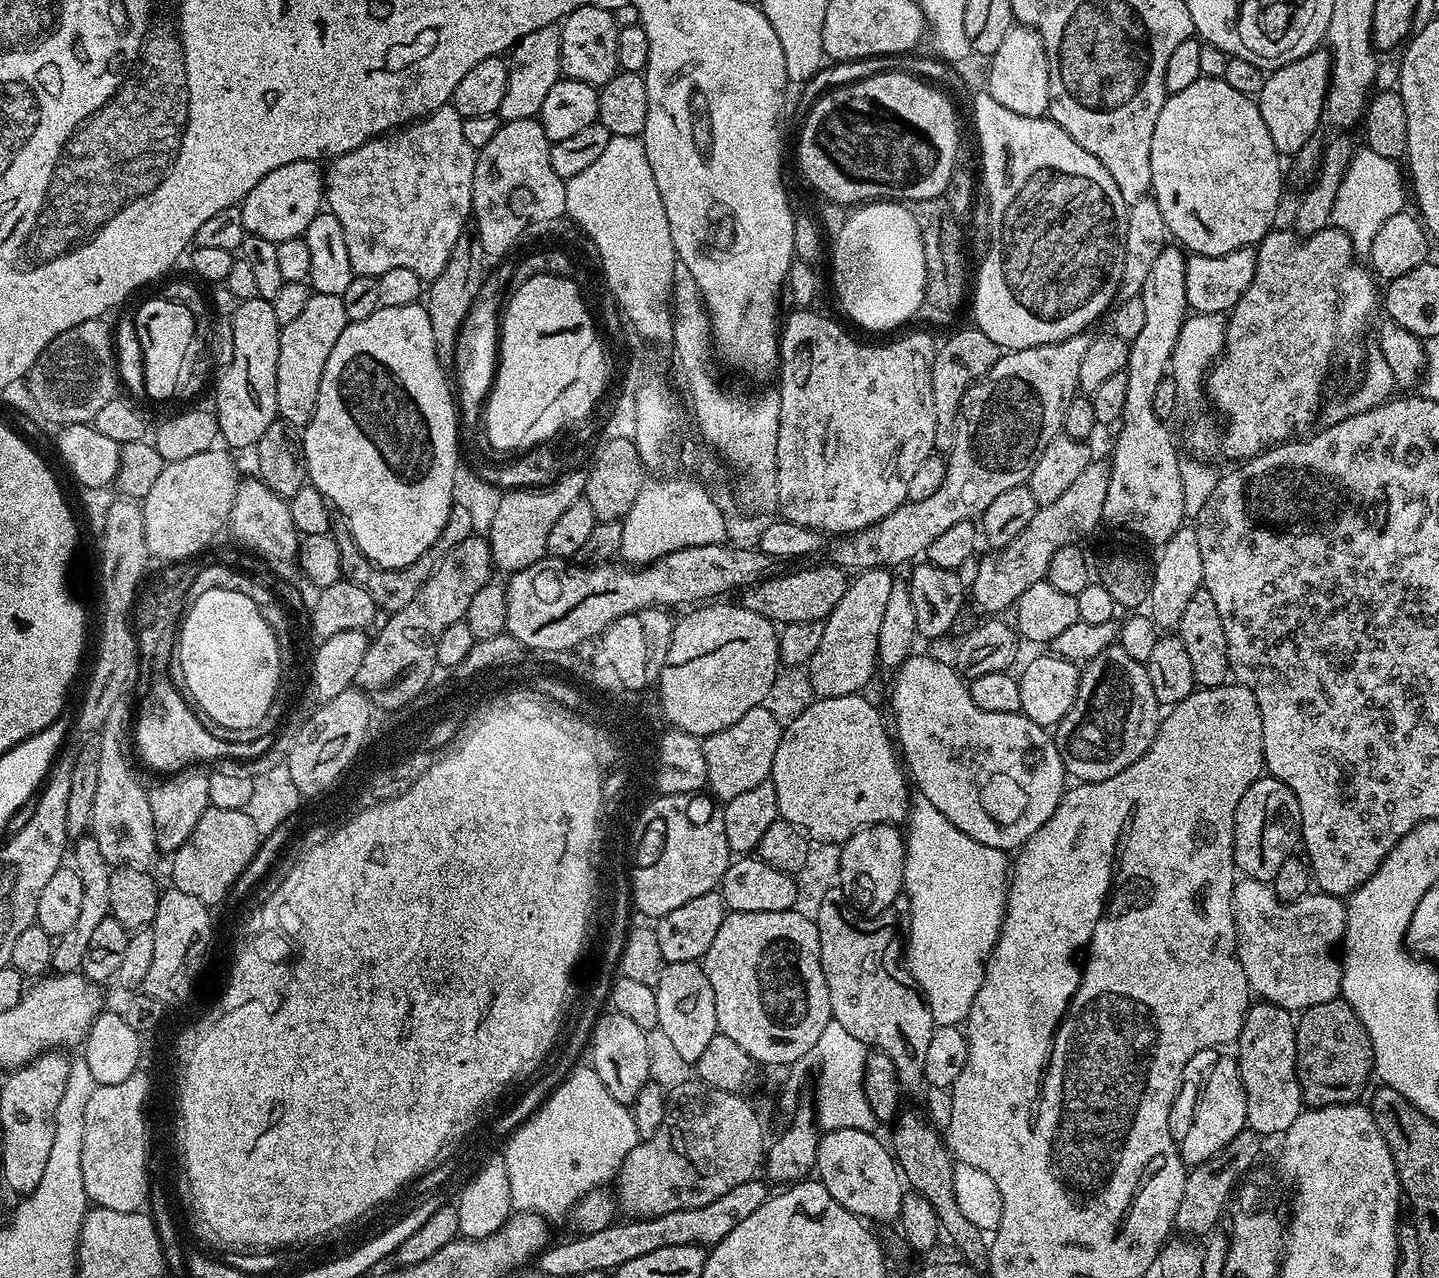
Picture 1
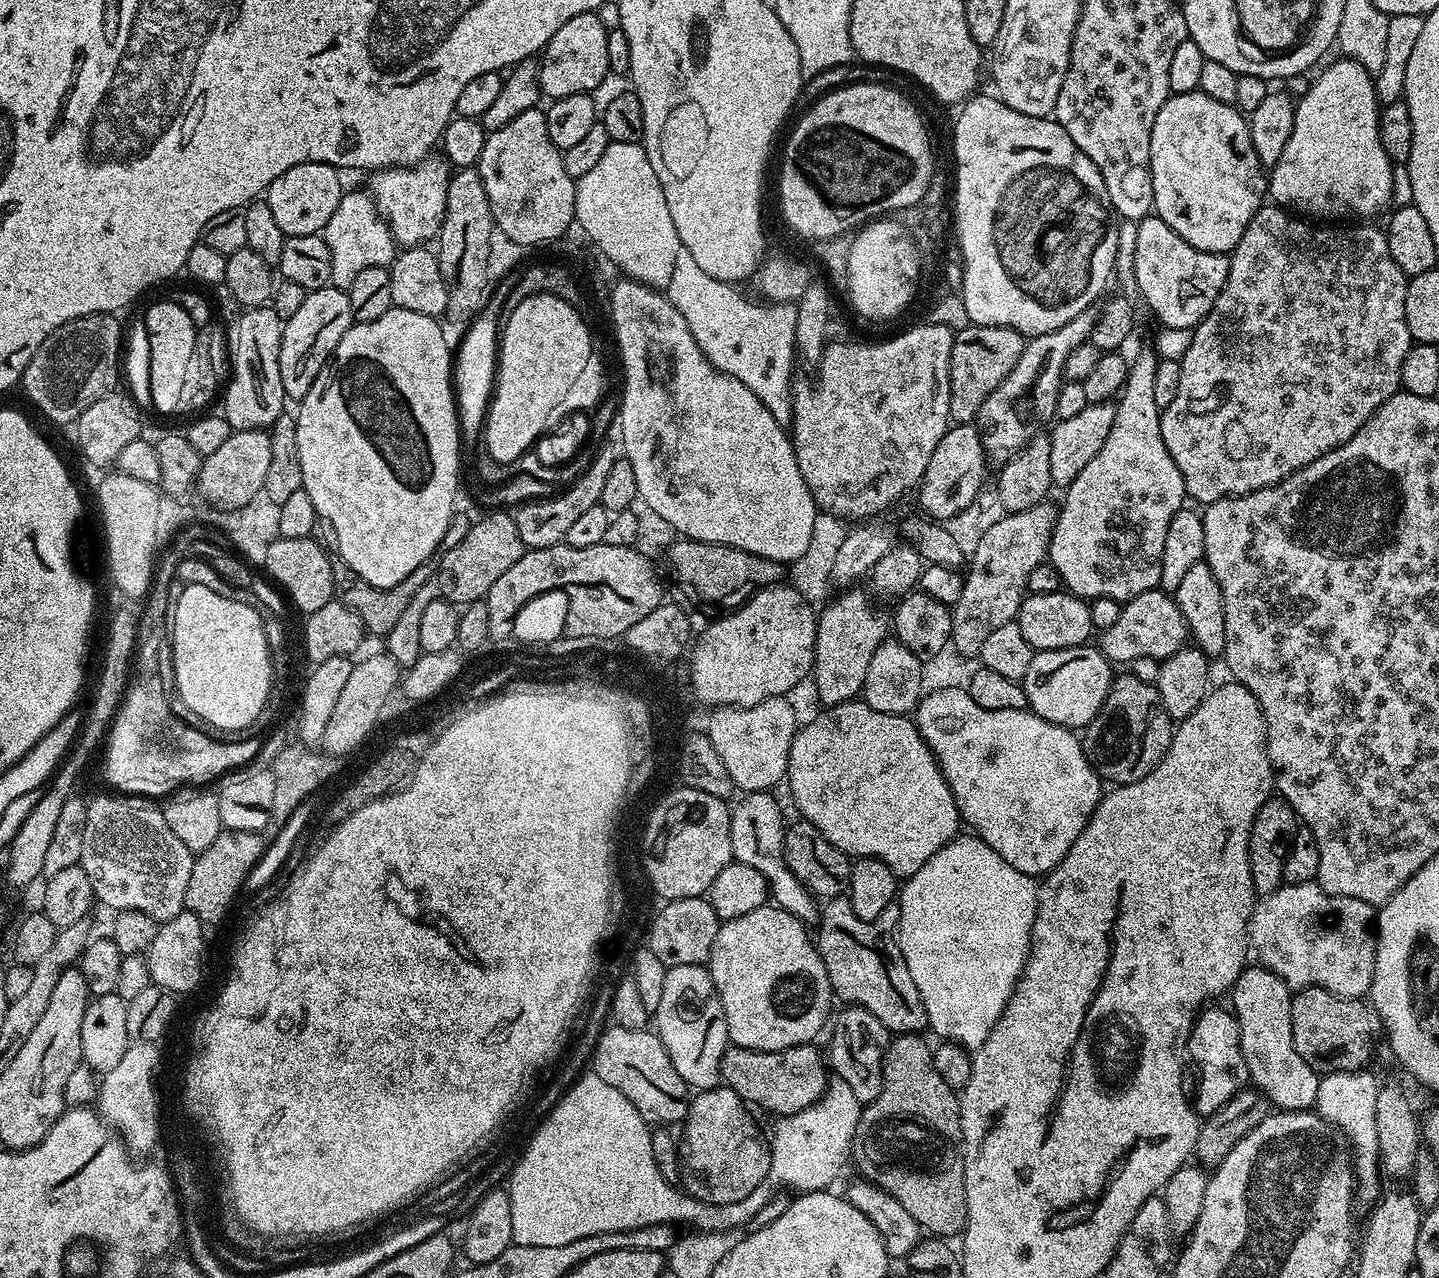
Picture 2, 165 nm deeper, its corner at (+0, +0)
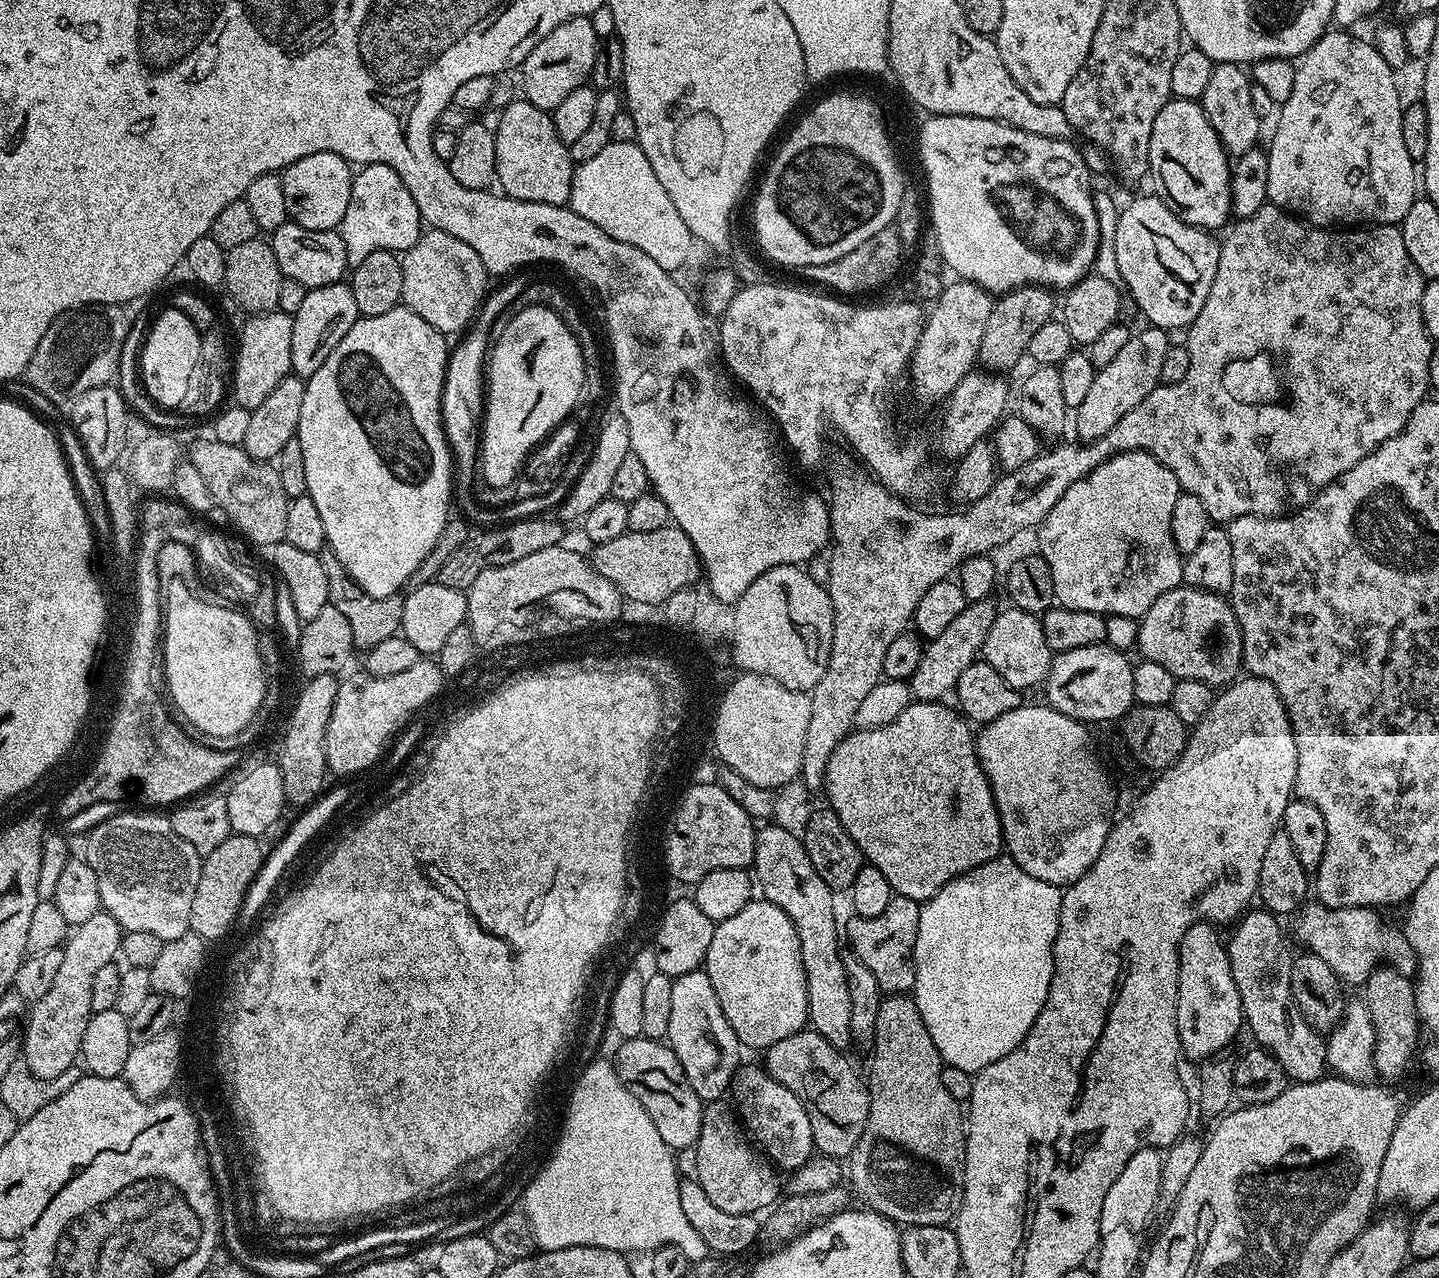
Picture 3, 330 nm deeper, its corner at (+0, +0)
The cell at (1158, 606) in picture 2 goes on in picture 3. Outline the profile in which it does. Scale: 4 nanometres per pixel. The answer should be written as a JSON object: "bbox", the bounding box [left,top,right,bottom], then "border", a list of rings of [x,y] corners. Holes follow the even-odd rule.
{"bbox":[1136,586,1242,686],"border":[[[1181,586],[1162,594],[1139,621],[1136,639],[1139,655],[1158,662],[1158,666],[1166,666],[1177,680],[1201,680],[1203,684],[1227,686],[1241,675],[1242,630],[1231,603],[1224,596]]]}

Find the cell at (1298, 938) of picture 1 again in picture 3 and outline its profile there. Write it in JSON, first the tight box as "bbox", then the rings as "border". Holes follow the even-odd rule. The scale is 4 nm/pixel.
{"bbox":[1299,902,1417,986],"border":[[[1312,902],[1299,913],[1299,916],[1300,936],[1305,944],[1303,947],[1322,958],[1322,962],[1327,962],[1345,985],[1362,986],[1368,981],[1374,969],[1384,965],[1397,968],[1409,978],[1417,975],[1416,951],[1410,946],[1403,931],[1399,927],[1391,928],[1380,917],[1383,915],[1377,909],[1325,908],[1319,902]]]}

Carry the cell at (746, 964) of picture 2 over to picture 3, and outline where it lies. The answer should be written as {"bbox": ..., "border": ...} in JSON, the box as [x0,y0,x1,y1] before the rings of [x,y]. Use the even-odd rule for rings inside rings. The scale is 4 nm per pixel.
{"bbox":[702,898,809,1050],"border":[[[753,898],[739,914],[734,914],[734,918],[726,918],[716,924],[702,971],[710,978],[710,986],[714,986],[714,994],[718,994],[722,1014],[726,1014],[726,1022],[730,1022],[745,1049],[763,1050],[774,1046],[774,1042],[782,1042],[782,1038],[790,1038],[790,1034],[805,1031],[809,1023],[808,991],[798,934],[794,930],[794,922],[790,922],[788,915],[769,900]]]}

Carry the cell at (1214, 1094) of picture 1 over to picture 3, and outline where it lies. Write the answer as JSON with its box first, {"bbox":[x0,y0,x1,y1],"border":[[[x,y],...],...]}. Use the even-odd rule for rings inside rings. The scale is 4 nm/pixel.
{"bbox":[1176,922,1244,1062],"border":[[[1201,922],[1190,926],[1180,943],[1180,973],[1178,974],[1178,1002],[1176,1021],[1180,1035],[1180,1051],[1195,1062],[1221,1055],[1224,1048],[1244,1024],[1242,998],[1234,986],[1232,963],[1225,941],[1220,940],[1217,925]]]}

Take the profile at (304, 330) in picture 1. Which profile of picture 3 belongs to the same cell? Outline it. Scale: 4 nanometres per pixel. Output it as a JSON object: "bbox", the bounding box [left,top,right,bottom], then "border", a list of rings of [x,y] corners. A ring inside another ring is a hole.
{"bbox":[290,283,360,378],"border":[[[347,283],[331,284],[321,288],[309,288],[306,298],[302,298],[302,306],[298,306],[296,312],[291,313],[292,333],[290,334],[290,362],[292,372],[301,378],[313,376],[330,358],[334,346],[346,338],[350,326],[360,319],[358,302],[354,302],[354,294]]]}

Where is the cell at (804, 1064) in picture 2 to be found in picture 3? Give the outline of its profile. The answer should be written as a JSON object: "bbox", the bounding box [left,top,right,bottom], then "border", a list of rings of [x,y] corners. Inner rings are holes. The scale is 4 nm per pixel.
{"bbox":[762,1030,870,1158],"border":[[[814,1030],[790,1034],[790,1038],[782,1038],[782,1042],[774,1042],[774,1046],[762,1052],[762,1066],[770,1078],[782,1082],[802,1102],[810,1118],[812,1147],[824,1158],[851,1156],[854,1146],[858,1146],[858,1138],[862,1138],[862,1130],[866,1130],[870,1110],[868,1085],[844,1055]]]}

